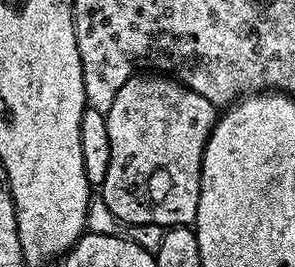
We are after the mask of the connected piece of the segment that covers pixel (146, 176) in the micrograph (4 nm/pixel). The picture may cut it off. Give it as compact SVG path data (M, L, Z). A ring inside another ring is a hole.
M136 74L117 90L113 106L105 113L109 130L109 174L101 185L105 206L124 225L194 225L203 169L203 148L217 119L217 108L166 74Z

